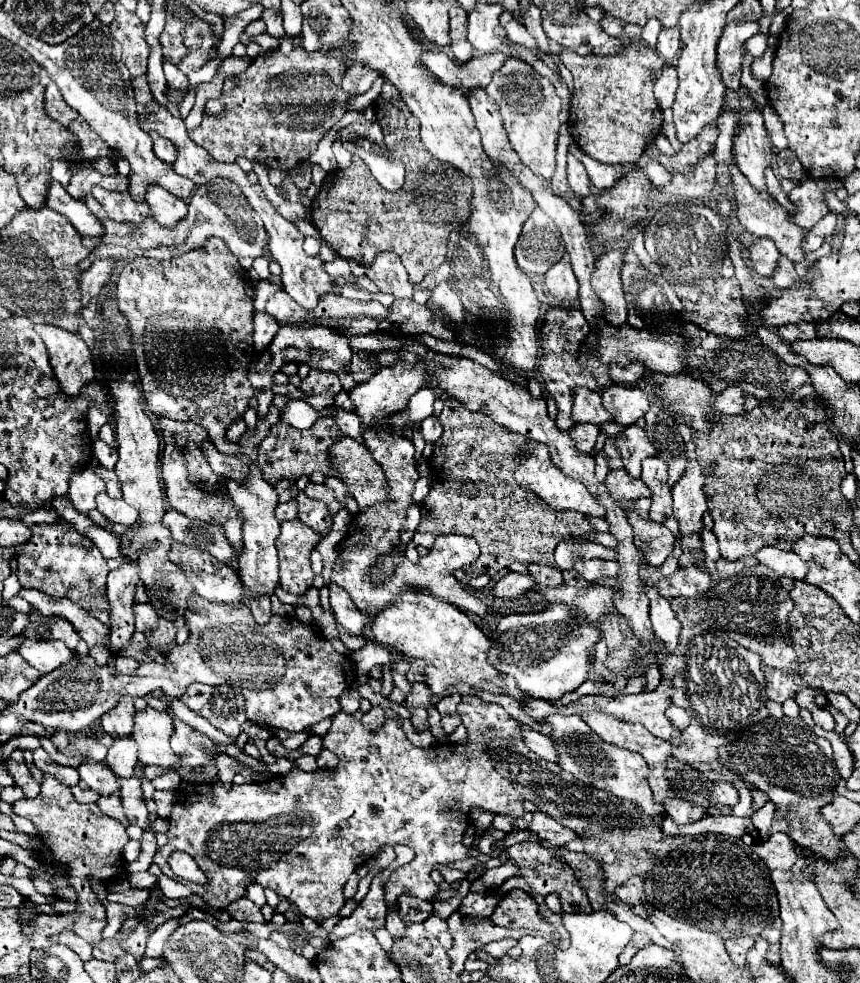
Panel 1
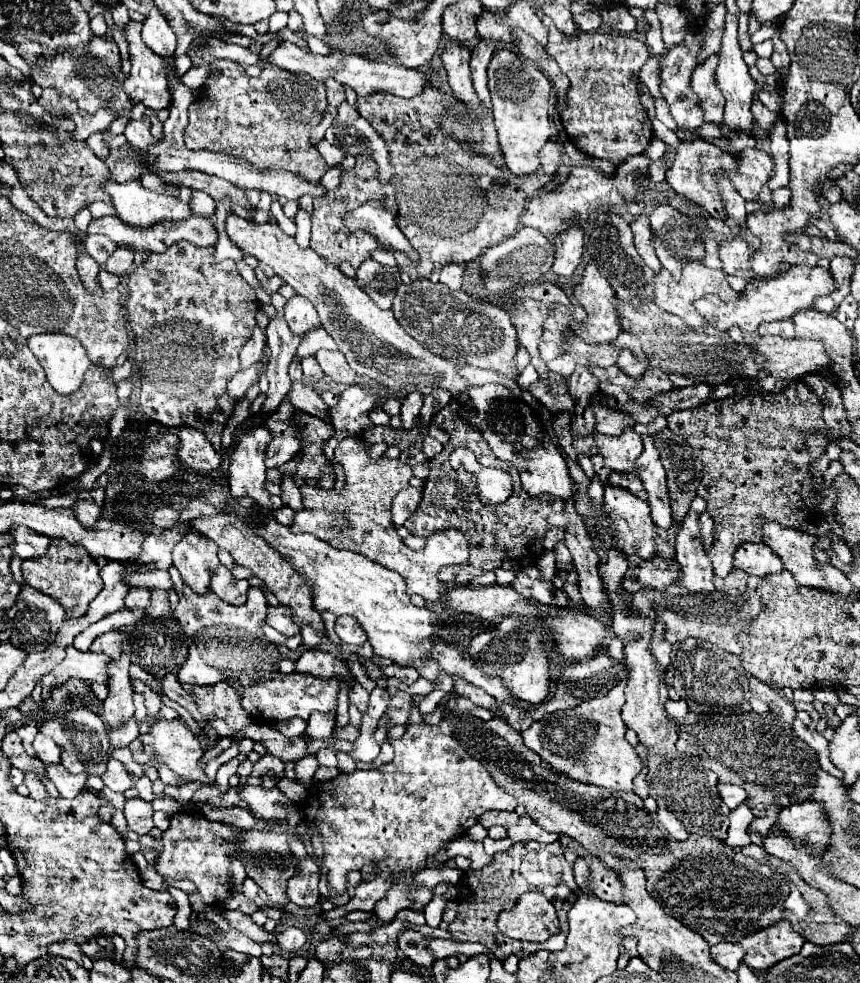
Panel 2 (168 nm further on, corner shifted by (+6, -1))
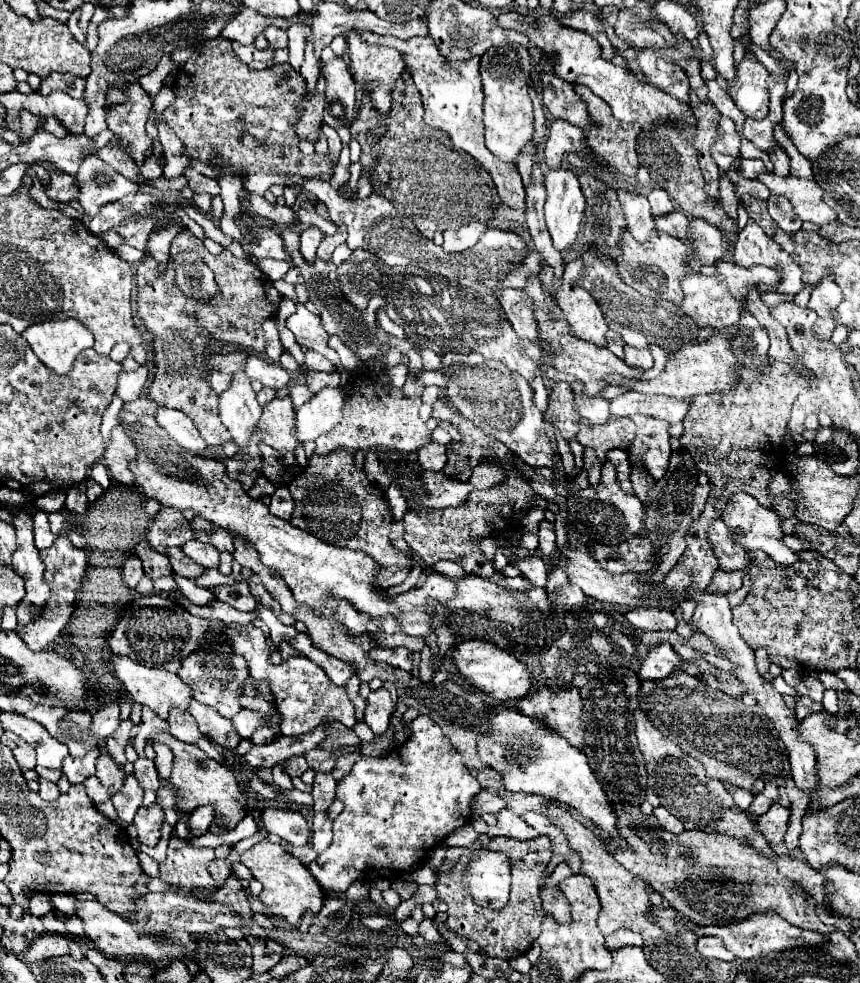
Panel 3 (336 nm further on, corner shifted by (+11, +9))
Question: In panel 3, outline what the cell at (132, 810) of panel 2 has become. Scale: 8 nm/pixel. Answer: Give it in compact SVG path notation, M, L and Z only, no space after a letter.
M154 804L150 808L138 808L134 816L134 826L138 830L138 840L146 846L156 846L160 840L160 830L164 824L164 810Z

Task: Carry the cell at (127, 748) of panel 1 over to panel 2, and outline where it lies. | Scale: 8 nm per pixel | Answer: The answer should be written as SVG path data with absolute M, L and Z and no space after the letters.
M111 758L107 762L107 772L103 774L103 782L107 788L111 788L115 792L125 792L133 784L133 776L127 772L123 762Z

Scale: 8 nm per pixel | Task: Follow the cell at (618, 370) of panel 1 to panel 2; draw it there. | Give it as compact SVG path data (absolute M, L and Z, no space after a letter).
M621 352L619 358L617 358L617 366L627 374L627 376L633 376L633 378L641 378L645 374L645 370L649 368L649 362L639 362L635 356L631 356L631 352Z

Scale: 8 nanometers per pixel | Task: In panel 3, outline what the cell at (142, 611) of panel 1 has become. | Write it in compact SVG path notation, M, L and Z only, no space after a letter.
M130 556L124 564L124 582L130 586L130 588L136 588L136 584L140 582L140 578L144 576L144 570L142 570L142 562L140 558L136 556Z

